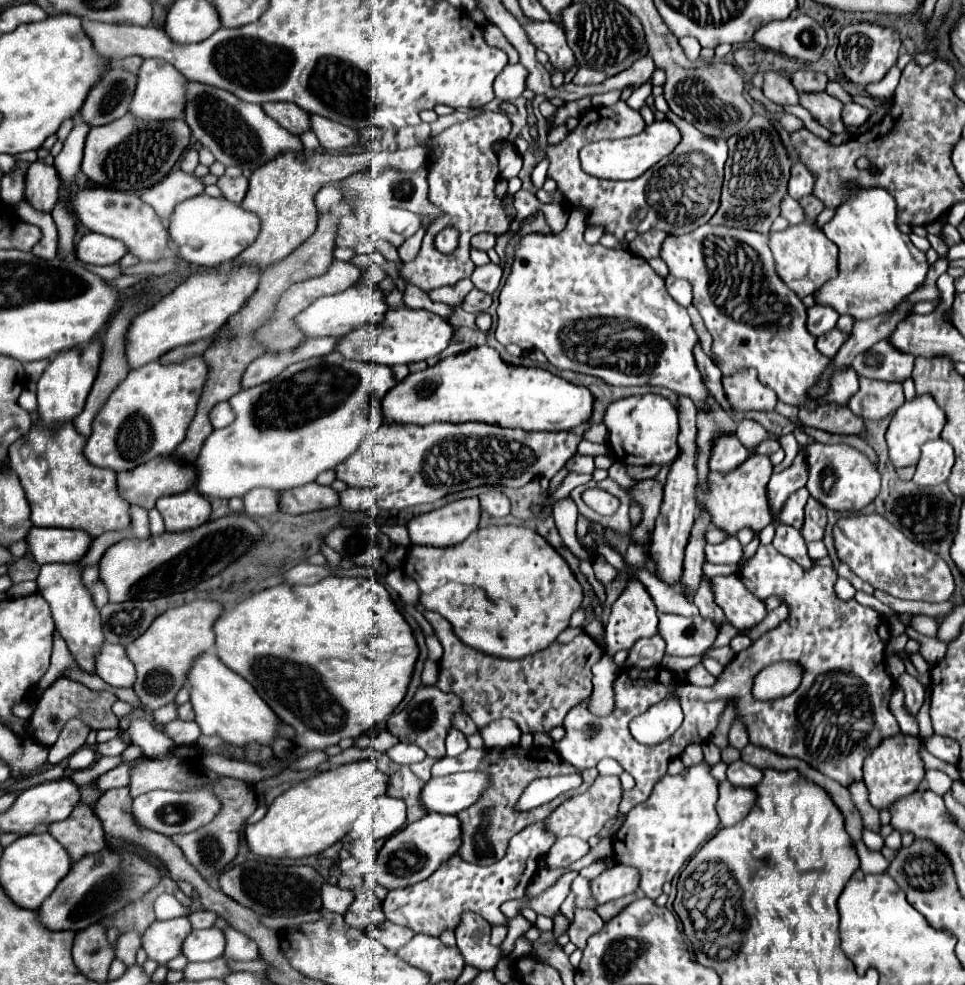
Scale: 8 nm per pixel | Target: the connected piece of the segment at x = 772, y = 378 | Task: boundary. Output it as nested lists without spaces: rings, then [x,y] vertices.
[[[710,223],[698,227],[688,235],[668,235],[660,257],[666,261],[670,275],[690,281],[694,289],[692,305],[700,311],[706,329],[710,331],[714,343],[712,353],[716,355],[716,365],[722,375],[734,375],[746,367],[758,369],[758,379],[776,391],[778,399],[804,409],[816,409],[818,401],[810,401],[806,391],[818,381],[822,369],[830,363],[828,357],[818,353],[816,339],[806,329],[806,307],[802,299],[790,291],[784,281],[774,273],[774,259],[768,247],[768,235],[734,229],[734,227],[714,227]]]

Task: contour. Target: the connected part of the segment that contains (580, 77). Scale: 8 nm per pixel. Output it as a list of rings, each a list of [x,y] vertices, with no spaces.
[[[586,67],[578,69],[572,79],[572,83],[576,83],[576,85],[590,85],[590,83],[602,83],[602,81],[604,81],[604,73],[596,71],[596,69],[586,69]]]

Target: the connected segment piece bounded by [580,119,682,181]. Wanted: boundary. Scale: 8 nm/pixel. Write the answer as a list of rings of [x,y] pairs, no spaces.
[[[668,119],[654,121],[640,135],[616,139],[616,141],[594,141],[594,143],[586,145],[580,151],[580,163],[586,173],[590,173],[598,179],[614,179],[614,181],[636,179],[644,171],[648,171],[652,165],[656,165],[662,157],[670,155],[676,149],[680,137],[682,135],[678,133],[678,127],[672,121],[668,121]]]

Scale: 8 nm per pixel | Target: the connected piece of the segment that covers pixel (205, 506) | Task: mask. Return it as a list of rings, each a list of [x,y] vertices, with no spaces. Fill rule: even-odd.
[[[196,491],[160,497],[156,501],[156,509],[160,511],[168,531],[194,529],[210,517],[210,503]]]

